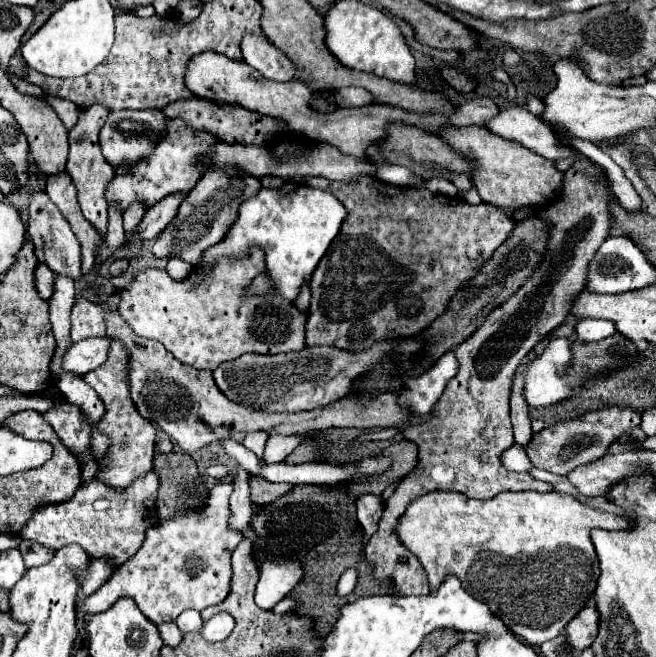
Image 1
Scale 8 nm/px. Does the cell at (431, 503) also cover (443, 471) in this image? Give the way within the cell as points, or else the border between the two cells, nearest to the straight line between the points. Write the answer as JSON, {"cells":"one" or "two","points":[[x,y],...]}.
{"cells":"two","points":[[397,523],[399,517],[405,512],[407,505],[415,497],[430,493],[431,491],[459,491],[459,493],[475,499]]}

